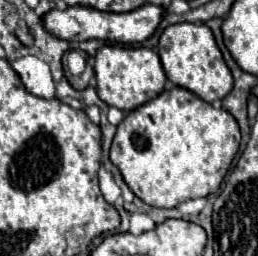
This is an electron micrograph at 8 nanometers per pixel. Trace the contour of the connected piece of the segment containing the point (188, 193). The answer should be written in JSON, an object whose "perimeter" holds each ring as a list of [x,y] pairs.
{"perimeter":[[[174,86],[172,90],[164,90],[154,100],[126,114],[126,118],[118,124],[110,160],[120,168],[122,178],[142,202],[154,208],[176,208],[186,200],[214,194],[220,188],[238,148],[240,128],[230,112],[226,112],[224,108],[214,108],[186,88]]]}

